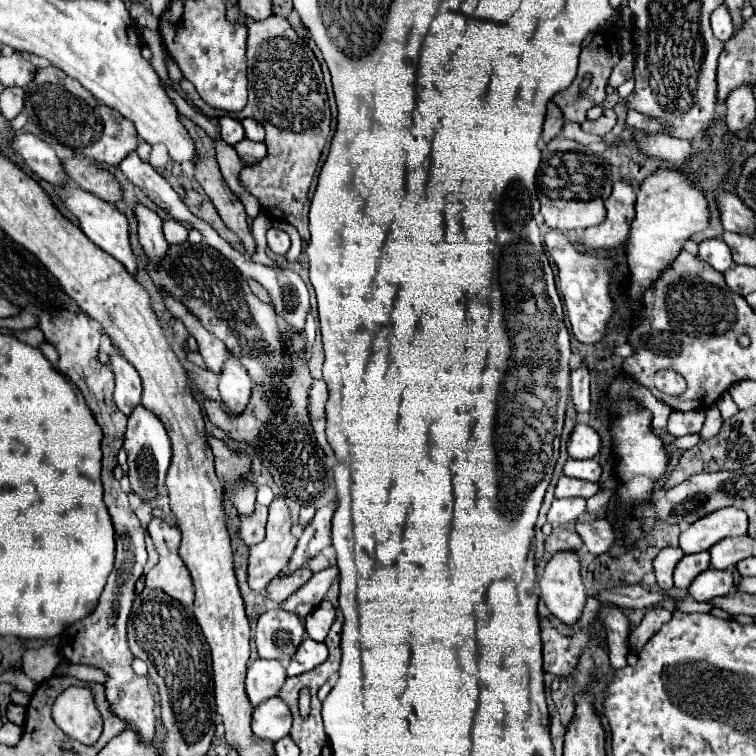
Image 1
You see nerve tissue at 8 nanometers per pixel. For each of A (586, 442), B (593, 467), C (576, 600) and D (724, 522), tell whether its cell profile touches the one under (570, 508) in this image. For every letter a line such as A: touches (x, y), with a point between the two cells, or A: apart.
A: apart
B: apart
C: apart
D: apart

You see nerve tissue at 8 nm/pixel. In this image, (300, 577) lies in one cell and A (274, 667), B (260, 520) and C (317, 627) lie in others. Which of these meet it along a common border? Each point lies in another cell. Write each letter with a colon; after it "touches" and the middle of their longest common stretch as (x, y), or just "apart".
A: apart
B: apart
C: apart

